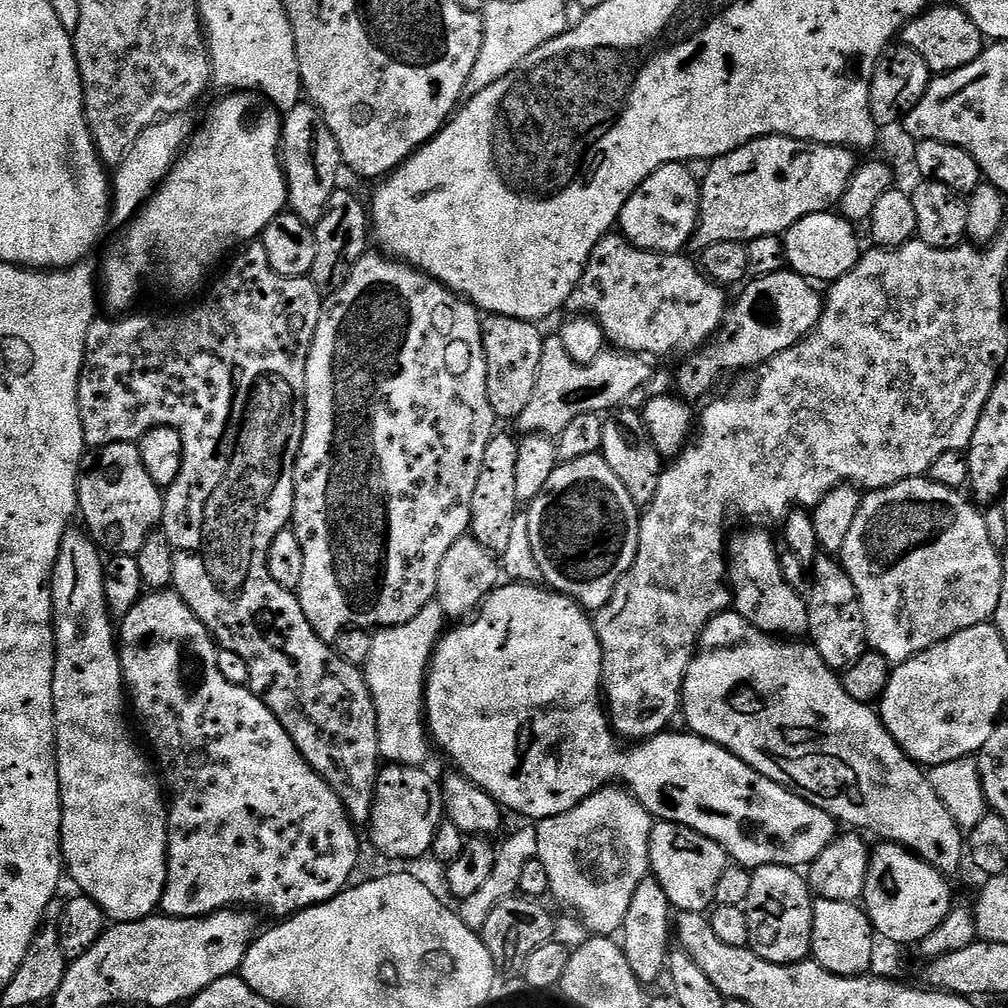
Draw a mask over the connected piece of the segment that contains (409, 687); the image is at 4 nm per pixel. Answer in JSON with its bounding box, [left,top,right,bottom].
[362,600,446,768]

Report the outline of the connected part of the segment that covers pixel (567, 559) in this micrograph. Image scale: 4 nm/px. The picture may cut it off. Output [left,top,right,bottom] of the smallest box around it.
[526,456,642,610]

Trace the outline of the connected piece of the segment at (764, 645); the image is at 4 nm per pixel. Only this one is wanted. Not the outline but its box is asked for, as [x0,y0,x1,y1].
[682,610,966,874]

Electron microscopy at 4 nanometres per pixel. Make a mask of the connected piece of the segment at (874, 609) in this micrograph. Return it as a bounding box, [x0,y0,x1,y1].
[838,478,1006,666]

